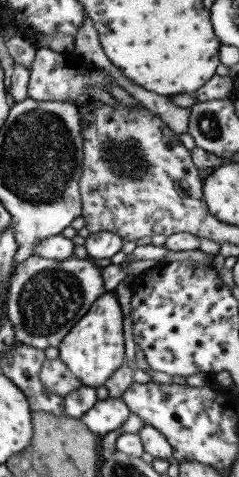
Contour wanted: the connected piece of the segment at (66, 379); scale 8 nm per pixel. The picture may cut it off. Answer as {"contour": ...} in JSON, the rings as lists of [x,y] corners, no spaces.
{"contour":[[[47,360],[42,362],[39,378],[41,384],[56,396],[65,396],[81,386],[80,380],[59,360]]]}

